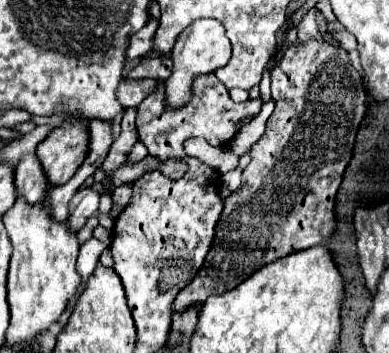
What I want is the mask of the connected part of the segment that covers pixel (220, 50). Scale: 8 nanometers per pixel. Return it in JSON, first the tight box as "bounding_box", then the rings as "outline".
{"bounding_box":[165,19,231,109],"outline":[[[197,19],[193,21],[185,33],[181,33],[177,45],[171,51],[173,59],[173,73],[169,79],[165,79],[165,103],[167,109],[183,109],[191,97],[193,97],[193,81],[199,75],[215,73],[217,69],[225,67],[231,57],[231,41],[225,35],[225,27],[217,19]]]}

